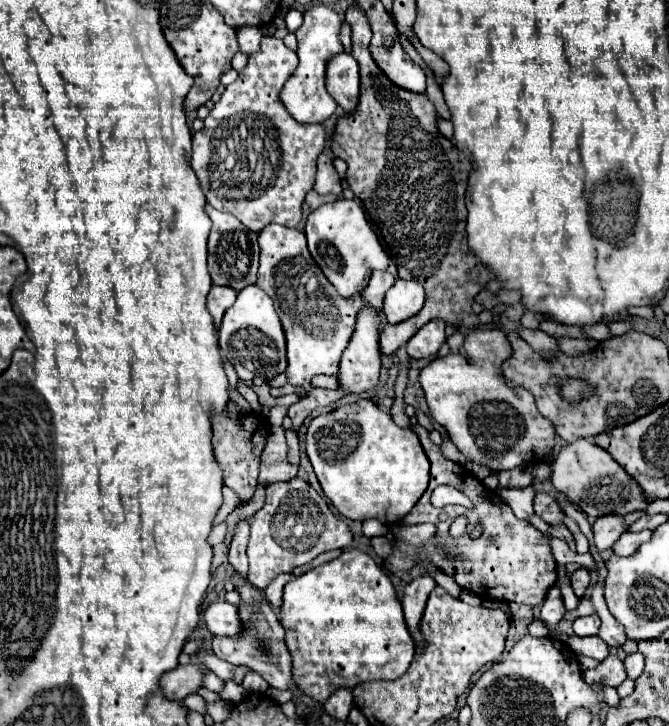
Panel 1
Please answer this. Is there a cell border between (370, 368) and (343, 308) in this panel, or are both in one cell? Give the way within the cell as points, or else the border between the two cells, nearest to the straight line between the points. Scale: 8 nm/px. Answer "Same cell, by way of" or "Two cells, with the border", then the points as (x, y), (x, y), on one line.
Two cells, with the border (338, 375), (342, 354), (344, 353), (344, 350), (348, 347), (348, 344), (352, 339), (352, 334), (354, 333), (356, 327), (358, 312), (365, 305)

